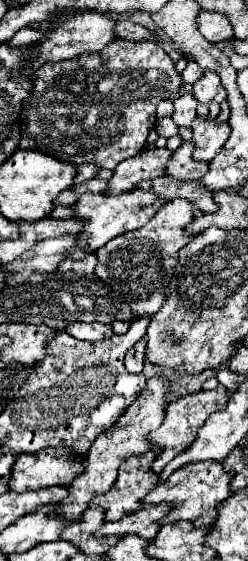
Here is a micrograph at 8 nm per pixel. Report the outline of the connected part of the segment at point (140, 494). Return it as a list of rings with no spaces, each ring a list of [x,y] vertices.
[[[152,450],[152,454],[146,454],[144,458],[128,460],[128,464],[120,468],[116,484],[106,494],[94,496],[90,506],[108,510],[108,520],[118,520],[128,512],[138,512],[142,508],[142,498],[156,486],[158,480],[158,474],[150,470],[156,454],[158,450]]]

